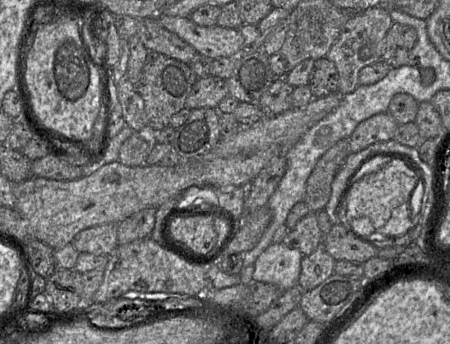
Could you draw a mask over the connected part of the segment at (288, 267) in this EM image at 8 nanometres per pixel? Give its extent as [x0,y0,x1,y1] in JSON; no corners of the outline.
[253,243,303,291]

